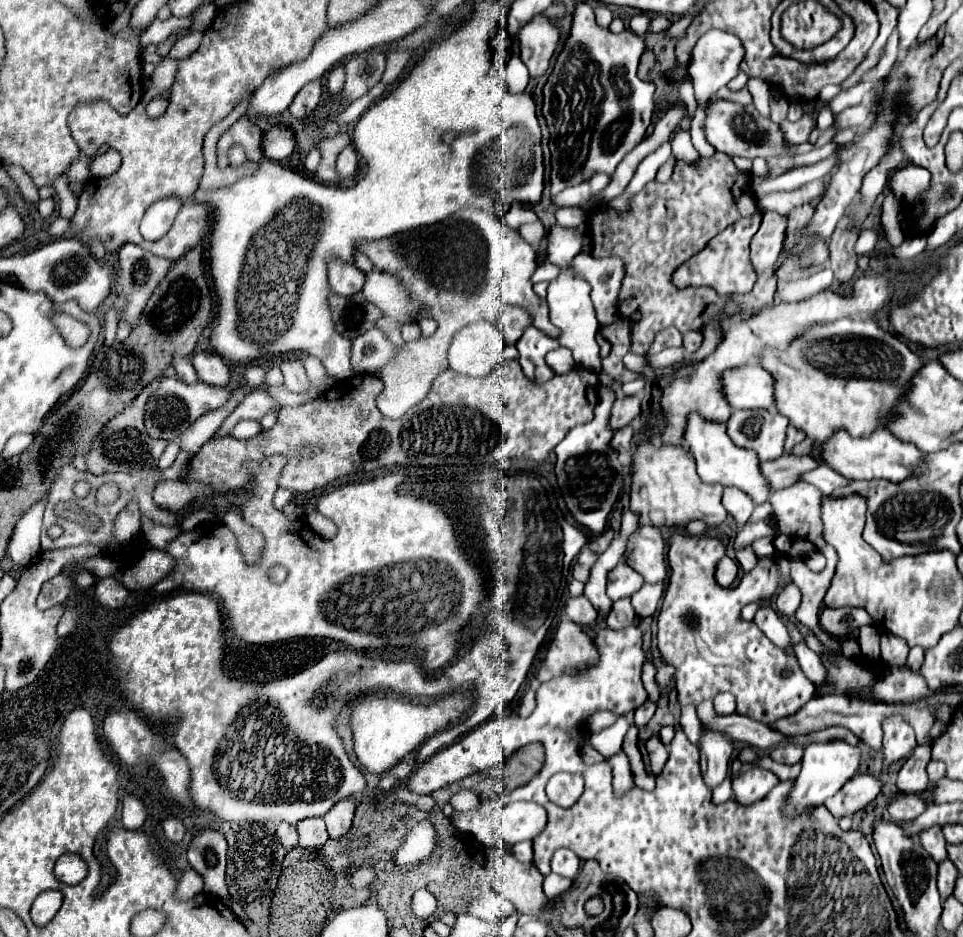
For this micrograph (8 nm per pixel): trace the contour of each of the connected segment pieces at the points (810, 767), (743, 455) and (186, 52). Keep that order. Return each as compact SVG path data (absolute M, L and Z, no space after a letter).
M828 740L828 742L820 742L820 744L808 744L808 748L804 748L802 772L796 778L792 792L788 794L784 812L788 812L788 814L804 812L812 806L822 804L828 796L834 796L858 772L860 754L862 754L860 746L850 746L844 740Z
M690 414L688 416L688 428L684 434L684 440L688 442L686 446L690 448L690 452L696 458L698 464L698 474L706 484L722 484L722 486L734 486L744 490L754 504L764 504L768 502L770 496L770 486L764 480L762 472L760 472L760 460L756 456L756 452L746 450L746 448L738 448L726 434L726 424L718 424L718 422L708 422L704 418L700 418L698 414Z
M201 30L179 38L176 45L170 50L168 57L178 60L188 57L200 45L203 34L204 30Z

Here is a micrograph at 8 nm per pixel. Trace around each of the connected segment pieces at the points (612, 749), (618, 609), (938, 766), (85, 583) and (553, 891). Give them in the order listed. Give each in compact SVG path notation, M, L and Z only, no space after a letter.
M620 716L616 720L616 724L612 724L610 728L602 730L600 734L592 734L590 736L590 744L606 758L610 760L612 756L616 756L620 750L622 750L622 740L624 740L624 734L628 730L630 722L626 720L626 716Z
M624 598L624 600L618 600L612 604L612 610L606 618L608 622L608 628L626 628L626 626L632 626L636 624L638 616L630 604L630 598Z
M930 760L930 762L928 762L928 768L926 768L926 772L928 772L928 778L930 778L932 782L936 782L936 780L944 778L944 774L946 774L944 762L934 762L934 760Z
M82 570L82 572L78 572L78 574L74 576L74 584L76 584L80 590L88 590L94 582L96 582L94 574L90 574L90 572L86 572L86 570Z
M548 874L546 880L544 880L544 894L546 894L546 898L548 898L544 909L550 909L554 900L556 900L562 892L566 892L570 886L572 886L572 882L570 882L568 878L562 878L562 876L558 876L558 874Z

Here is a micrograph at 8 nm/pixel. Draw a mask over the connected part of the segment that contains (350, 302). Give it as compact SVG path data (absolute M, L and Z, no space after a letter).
M358 292L352 298L330 294L328 300L330 300L330 310L336 330L344 336L356 338L366 330L374 328L376 320L382 318L382 312L374 304L364 300L362 292Z

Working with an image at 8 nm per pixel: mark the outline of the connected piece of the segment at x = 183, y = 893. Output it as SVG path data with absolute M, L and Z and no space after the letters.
M187 868L178 879L176 900L190 900L203 891L202 877L192 868Z

